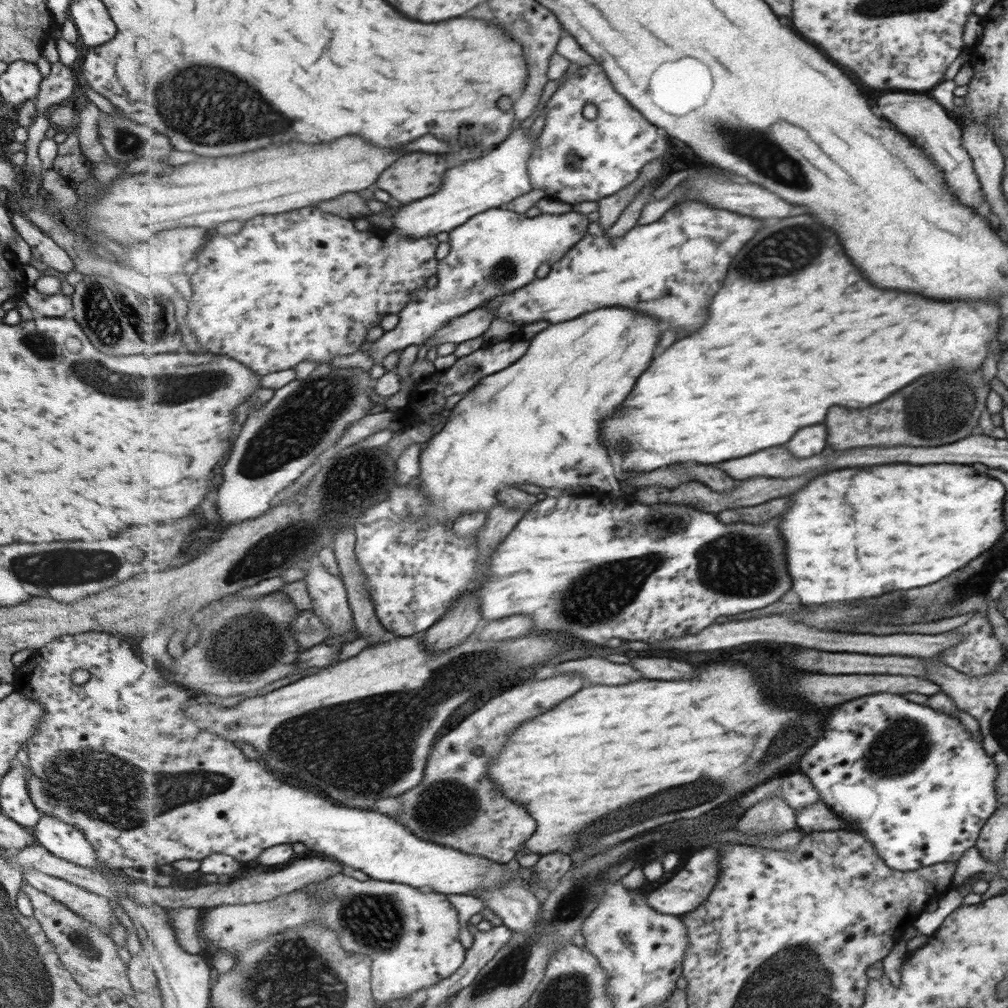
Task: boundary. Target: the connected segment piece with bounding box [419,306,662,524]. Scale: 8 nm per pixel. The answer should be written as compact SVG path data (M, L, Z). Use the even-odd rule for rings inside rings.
M618 306L616 308L602 308L602 310L596 310L596 312L584 314L582 318L576 318L572 322L550 326L548 330L544 330L542 334L538 334L538 338L534 338L530 352L516 366L510 366L510 370L502 370L502 374L494 374L490 378L484 378L482 386L475 386L476 390L471 390L467 393L454 409L454 413L446 423L446 426L439 433L433 435L428 442L429 445L423 450L421 456L422 474L419 476L421 479L421 488L425 492L425 495L434 502L434 510L430 514L426 514L428 524L450 524L450 522L455 524L463 514L490 512L496 504L500 503L499 493L504 488L520 487L524 486L524 484L536 484L536 486L542 486L542 488L556 488L556 486L558 488L566 488L566 486L598 486L598 488L602 488L606 492L614 492L616 497L625 496L633 500L634 497L626 491L626 487L620 484L621 480L618 480L618 474L614 472L614 462L610 458L608 448L602 442L602 424L604 424L604 420L608 416L612 416L628 400L628 396L634 392L634 388L638 384L638 378L650 368L650 364L652 364L652 360L656 356L660 338L662 338L662 334L660 334L658 328L660 328L660 322L656 318L646 316L646 314L638 314L636 310L618 308ZM576 476L580 476L582 482L574 482Z

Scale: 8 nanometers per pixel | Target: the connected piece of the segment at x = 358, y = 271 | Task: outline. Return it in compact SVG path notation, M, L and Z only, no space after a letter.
M306 208L306 210L294 210L290 214L276 214L276 216L258 216L254 222L248 222L246 228L238 234L232 236L214 236L210 240L204 252L198 254L198 274L192 278L193 297L191 301L183 304L188 308L187 324L197 337L200 346L207 352L215 354L230 355L237 358L240 362L247 364L262 376L266 378L267 374L282 372L283 370L295 369L299 364L311 360L312 362L327 363L338 356L350 356L356 354L368 340L368 334L372 328L382 324L384 316L388 314L397 314L411 303L413 295L418 290L424 290L428 286L428 280L432 276L438 276L440 271L440 261L438 259L438 248L440 240L436 236L430 238L406 238L398 232L390 234L386 240L382 236L374 236L372 232L362 232L356 228L352 220L340 218L336 214L326 214L316 208Z

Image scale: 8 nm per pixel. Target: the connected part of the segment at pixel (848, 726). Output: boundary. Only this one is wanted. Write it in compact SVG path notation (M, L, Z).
M872 694L864 698L856 698L850 701L850 704L838 705L829 709L828 729L824 736L820 738L817 744L802 758L800 771L806 773L812 784L820 795L820 802L826 803L838 818L846 820L850 831L856 831L864 835L876 847L878 854L885 861L886 866L893 867L894 870L902 872L914 871L925 868L926 866L936 865L938 863L957 862L964 854L965 850L976 846L981 831L990 815L1000 806L998 801L998 790L996 780L998 778L998 764L985 750L983 743L978 743L972 739L971 734L962 728L962 724L956 718L948 718L945 712L936 712L930 710L928 706L914 704L896 696L896 694Z

